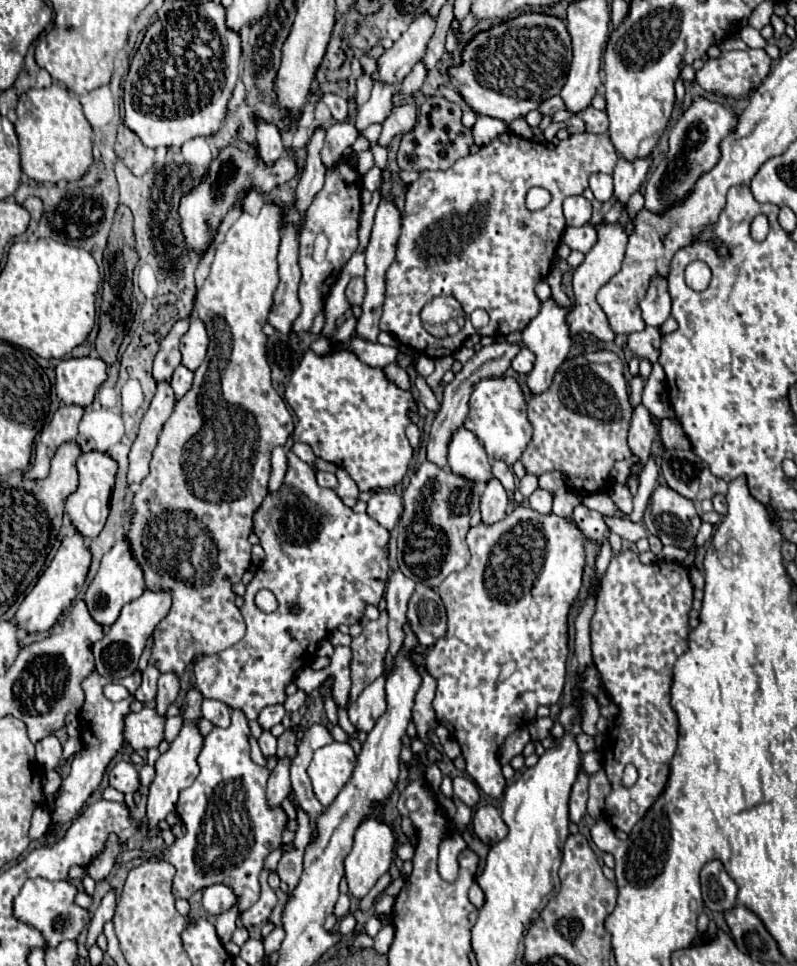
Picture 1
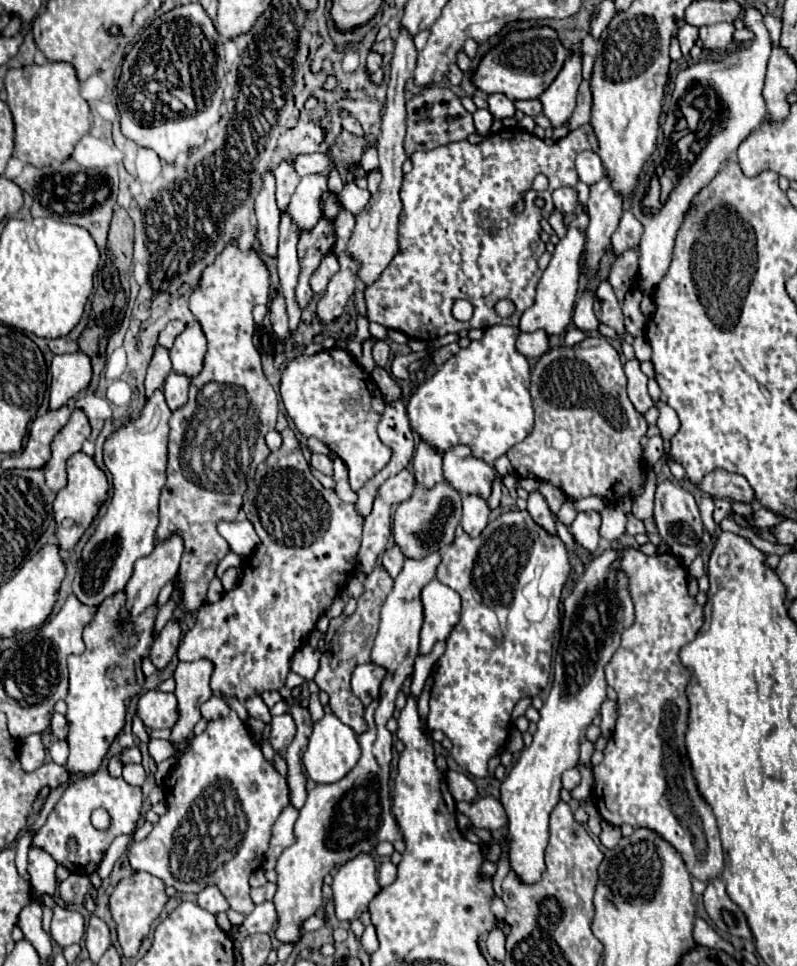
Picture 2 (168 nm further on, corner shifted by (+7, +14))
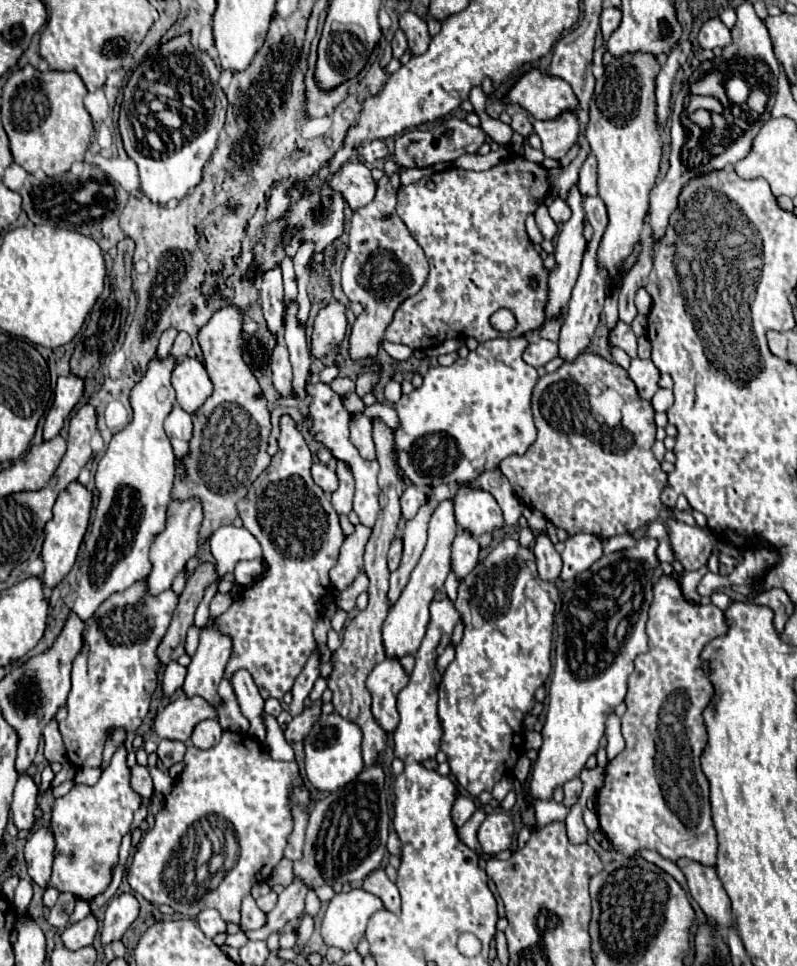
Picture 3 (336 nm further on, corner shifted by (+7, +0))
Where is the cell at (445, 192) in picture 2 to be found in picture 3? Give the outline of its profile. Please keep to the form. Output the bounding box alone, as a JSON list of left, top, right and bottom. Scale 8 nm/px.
[383,144,589,350]

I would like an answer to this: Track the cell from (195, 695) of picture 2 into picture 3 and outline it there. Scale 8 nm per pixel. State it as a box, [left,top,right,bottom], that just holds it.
[183,628,231,704]

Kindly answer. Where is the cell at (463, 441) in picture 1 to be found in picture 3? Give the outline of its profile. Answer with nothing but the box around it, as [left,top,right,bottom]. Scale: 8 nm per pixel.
[453,482,505,536]

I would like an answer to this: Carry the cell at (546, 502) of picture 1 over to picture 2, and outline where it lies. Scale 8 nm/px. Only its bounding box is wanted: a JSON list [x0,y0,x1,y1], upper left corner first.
[527,492,557,536]

